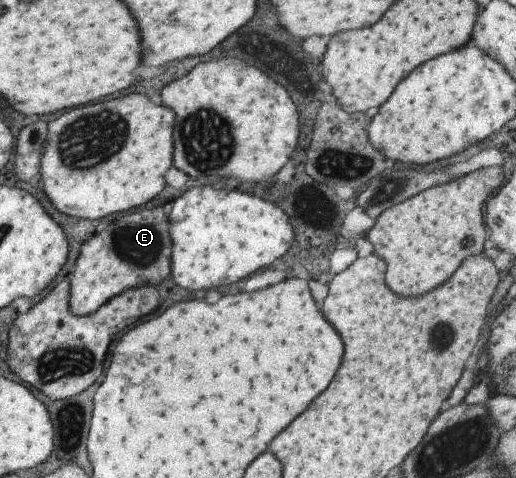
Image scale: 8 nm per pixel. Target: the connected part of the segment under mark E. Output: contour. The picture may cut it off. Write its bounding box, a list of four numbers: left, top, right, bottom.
[68,209,171,316]

